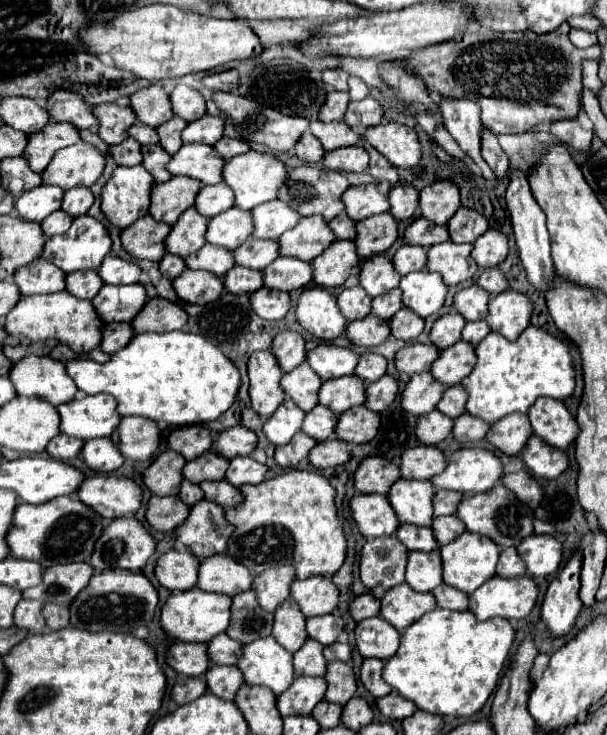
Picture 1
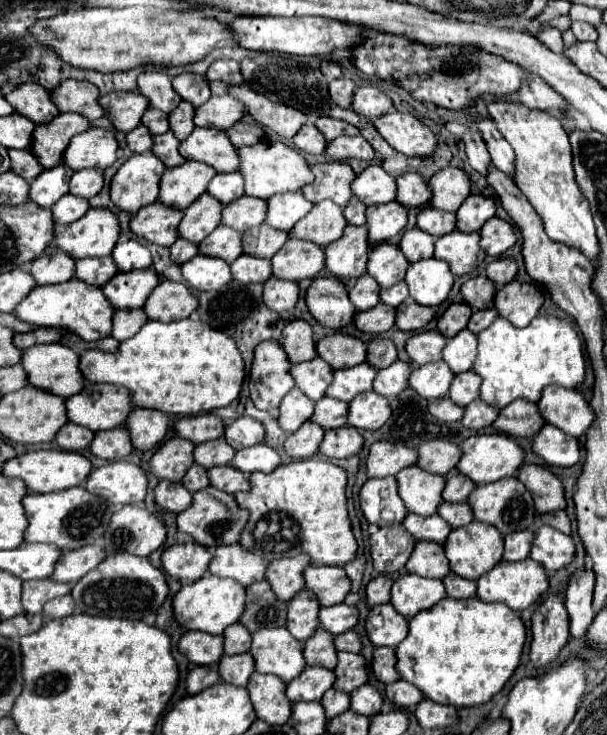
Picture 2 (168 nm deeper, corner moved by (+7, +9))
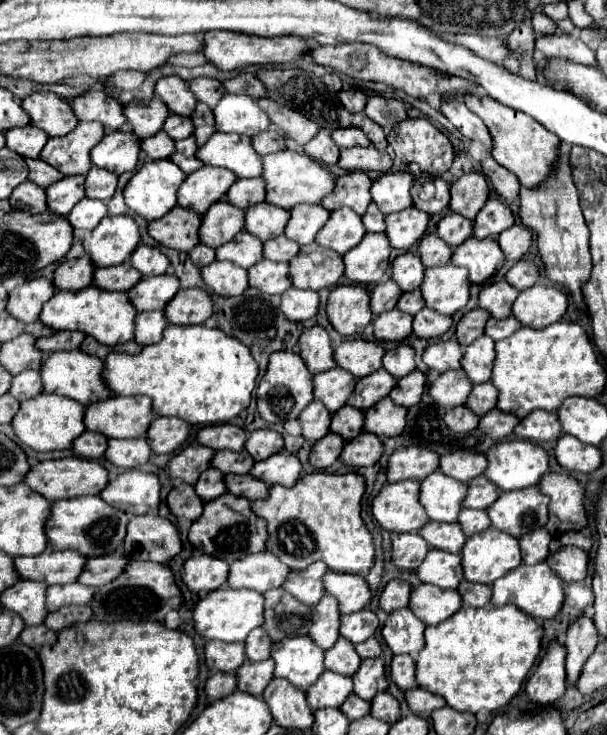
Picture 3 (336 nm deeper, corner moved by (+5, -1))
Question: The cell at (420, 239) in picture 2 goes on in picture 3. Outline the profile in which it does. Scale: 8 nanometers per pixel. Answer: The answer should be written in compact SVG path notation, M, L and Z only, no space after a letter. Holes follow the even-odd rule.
M427 234L419 242L419 254L421 254L425 268L447 264L451 260L451 252L453 252L453 248L449 244L445 244L437 234Z

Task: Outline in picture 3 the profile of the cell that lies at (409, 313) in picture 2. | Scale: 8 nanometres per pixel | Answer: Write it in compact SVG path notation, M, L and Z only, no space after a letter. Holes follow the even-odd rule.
M423 308L417 316L415 316L415 322L413 322L413 332L419 336L419 338L425 338L425 340L433 340L433 338L439 338L443 336L453 324L453 318L451 316L443 316L431 308Z

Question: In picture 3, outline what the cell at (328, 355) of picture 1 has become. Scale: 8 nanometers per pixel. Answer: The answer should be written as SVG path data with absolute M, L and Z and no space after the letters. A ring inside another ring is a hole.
M347 340L335 348L335 360L341 368L349 370L355 378L369 376L381 368L381 358L385 356L385 346L371 340Z

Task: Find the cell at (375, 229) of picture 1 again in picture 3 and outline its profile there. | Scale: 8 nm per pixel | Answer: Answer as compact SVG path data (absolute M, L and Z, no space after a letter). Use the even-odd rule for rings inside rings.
M415 206L389 214L385 220L387 220L387 238L389 238L391 246L409 250L425 234L429 218L431 218L431 214L427 214Z

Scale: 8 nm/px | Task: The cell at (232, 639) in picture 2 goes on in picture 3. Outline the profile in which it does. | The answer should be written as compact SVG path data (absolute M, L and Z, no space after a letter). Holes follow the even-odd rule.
M255 628L251 630L251 634L245 640L245 652L247 658L251 662L259 662L259 660L267 660L271 656L271 644L273 640L267 636L267 632L263 632L263 628Z

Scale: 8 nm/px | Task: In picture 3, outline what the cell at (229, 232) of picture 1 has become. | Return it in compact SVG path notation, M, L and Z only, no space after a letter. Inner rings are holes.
M261 202L247 208L245 230L251 232L253 236L259 236L259 240L271 240L283 234L283 228L287 226L289 218L291 218L289 210Z

